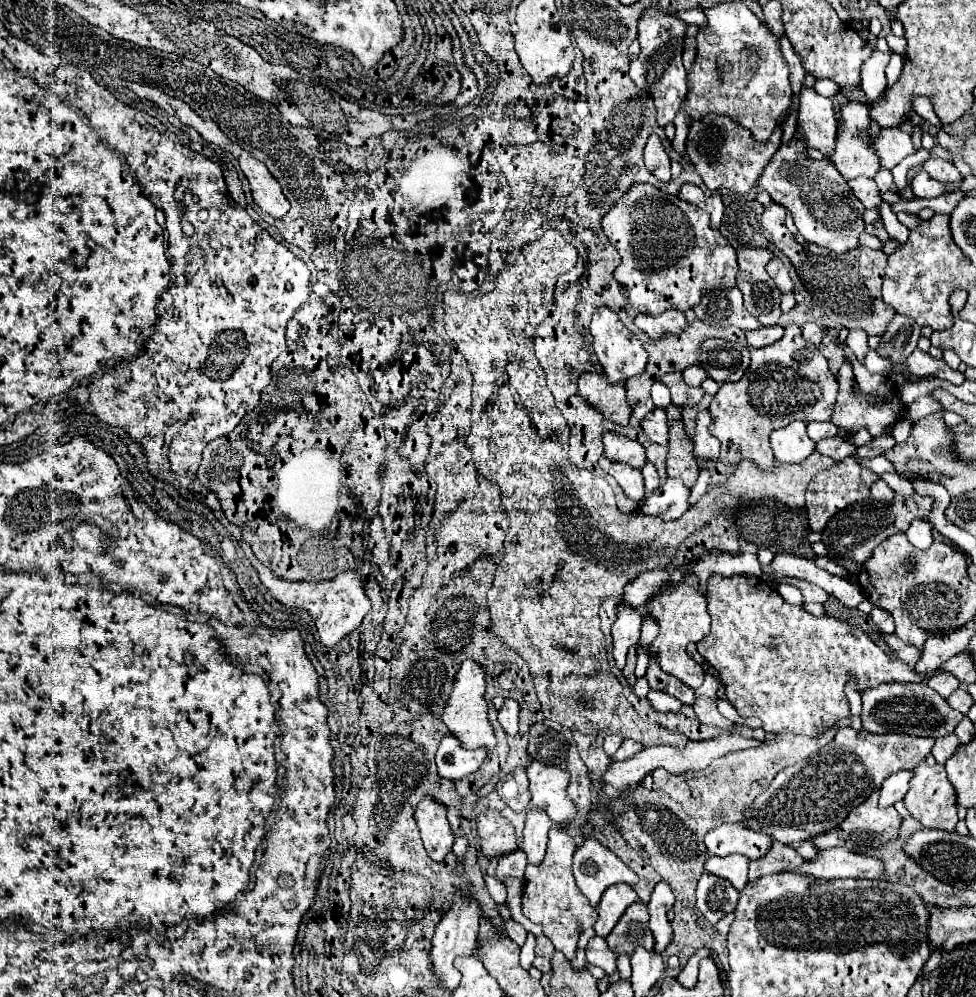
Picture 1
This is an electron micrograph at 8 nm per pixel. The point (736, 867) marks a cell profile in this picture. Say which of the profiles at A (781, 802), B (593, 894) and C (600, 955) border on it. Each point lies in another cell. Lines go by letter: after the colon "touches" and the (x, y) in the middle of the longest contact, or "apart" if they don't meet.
A: apart
B: apart
C: apart

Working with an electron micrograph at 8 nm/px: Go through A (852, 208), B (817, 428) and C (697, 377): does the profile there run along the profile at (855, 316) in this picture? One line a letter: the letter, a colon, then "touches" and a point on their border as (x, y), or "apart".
A: touches (832, 250)
B: apart
C: apart

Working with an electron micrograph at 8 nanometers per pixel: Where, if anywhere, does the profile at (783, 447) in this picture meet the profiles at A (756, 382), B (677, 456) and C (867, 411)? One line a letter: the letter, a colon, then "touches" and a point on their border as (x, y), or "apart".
A: touches (779, 428)
B: apart
C: apart

